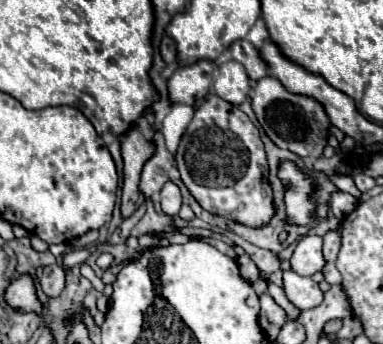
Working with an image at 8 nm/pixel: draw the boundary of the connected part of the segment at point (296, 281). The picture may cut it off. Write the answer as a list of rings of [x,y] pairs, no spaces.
[[[293,271],[283,273],[283,289],[289,301],[301,311],[313,309],[323,301],[323,291],[319,289],[319,285],[311,277],[303,277]]]

